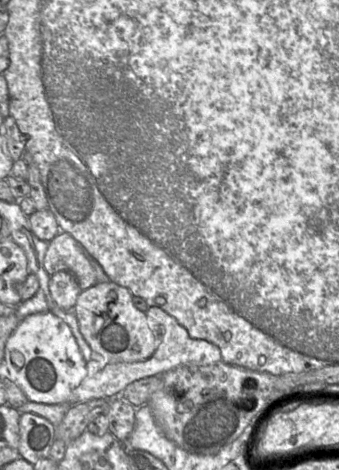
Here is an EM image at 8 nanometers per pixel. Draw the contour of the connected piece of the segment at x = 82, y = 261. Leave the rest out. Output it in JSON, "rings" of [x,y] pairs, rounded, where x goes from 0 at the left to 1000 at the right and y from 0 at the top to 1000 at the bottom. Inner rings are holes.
{"rings":[[[180,491],[142,519],[130,570],[147,587],[174,577],[209,579],[251,617],[286,602],[263,547],[206,498]]]}

